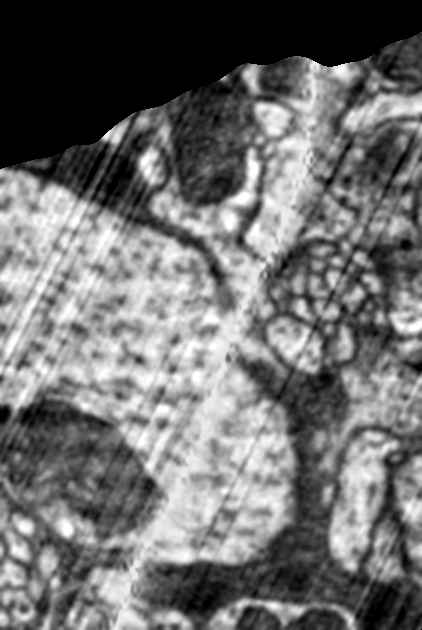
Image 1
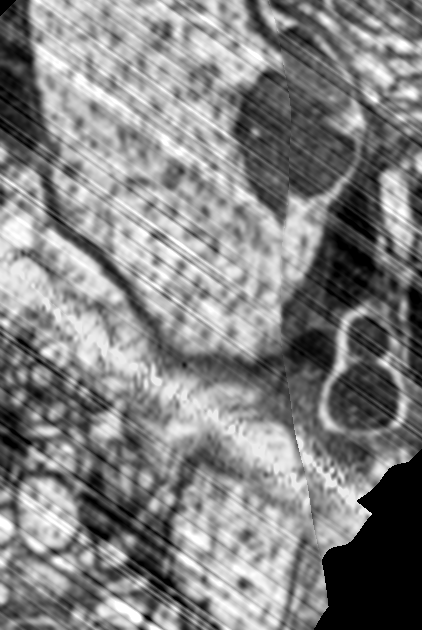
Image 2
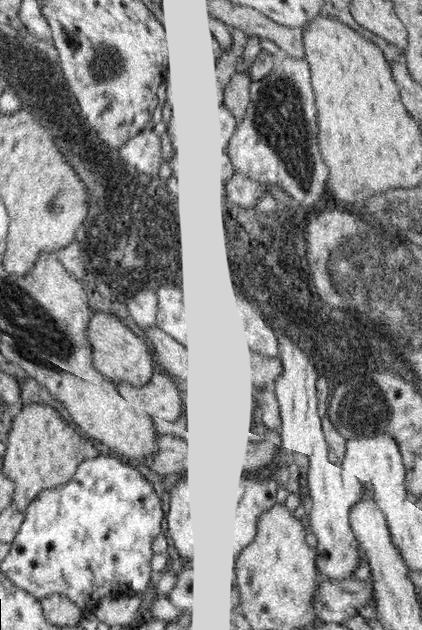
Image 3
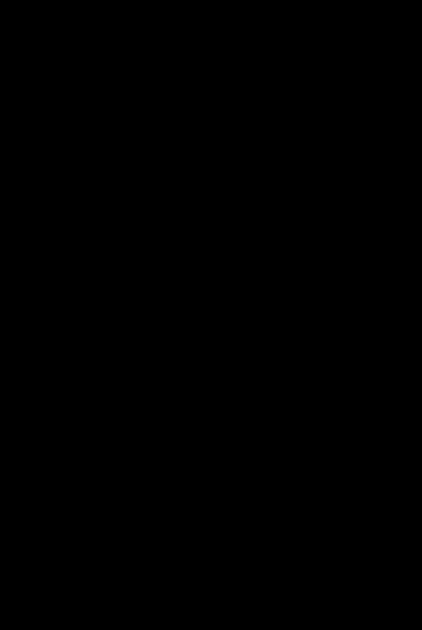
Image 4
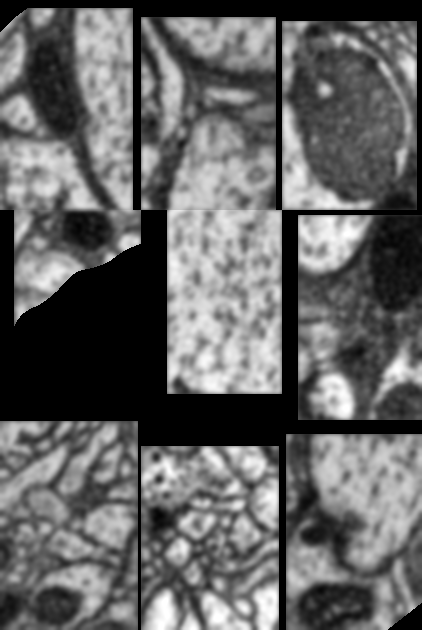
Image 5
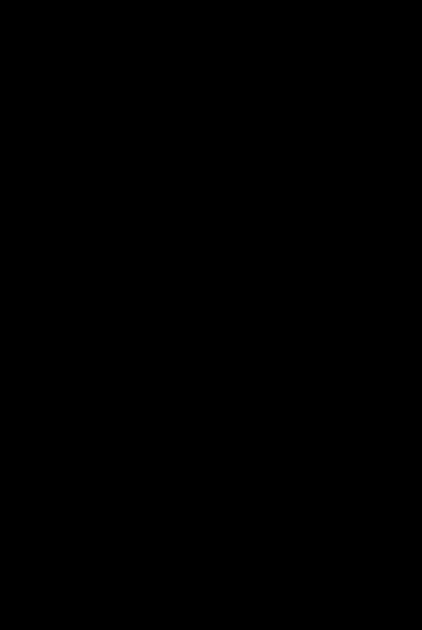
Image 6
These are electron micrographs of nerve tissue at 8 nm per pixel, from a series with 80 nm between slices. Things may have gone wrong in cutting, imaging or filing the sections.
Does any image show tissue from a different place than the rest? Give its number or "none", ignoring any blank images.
3

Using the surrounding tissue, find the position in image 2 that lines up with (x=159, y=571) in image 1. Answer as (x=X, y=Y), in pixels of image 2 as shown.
(x=341, y=229)

